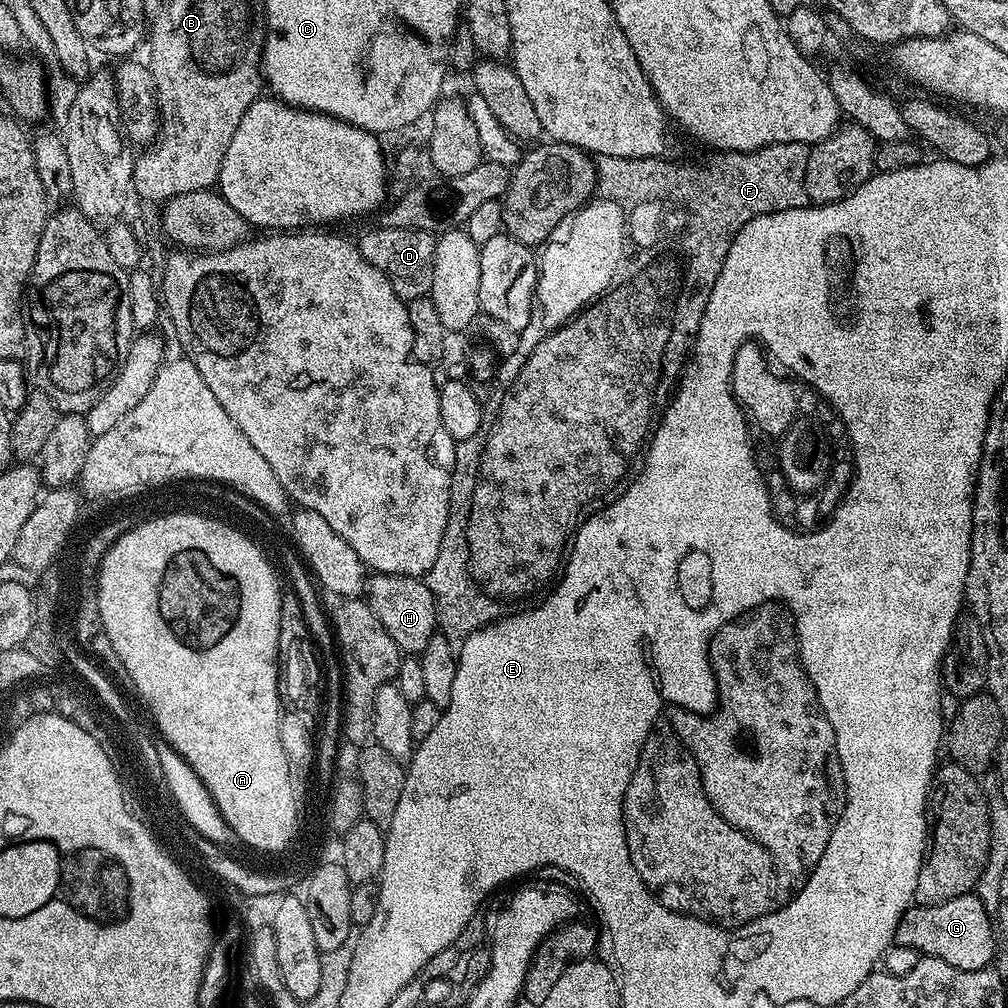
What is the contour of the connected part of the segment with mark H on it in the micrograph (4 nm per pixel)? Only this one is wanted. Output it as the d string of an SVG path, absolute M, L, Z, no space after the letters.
M378 572L367 577L366 599L374 610L378 622L394 638L401 653L419 654L426 650L426 642L437 635L437 607L436 599L427 583L419 576L391 576L385 572Z

